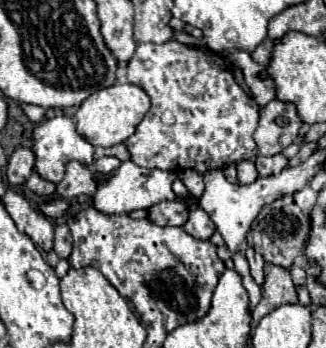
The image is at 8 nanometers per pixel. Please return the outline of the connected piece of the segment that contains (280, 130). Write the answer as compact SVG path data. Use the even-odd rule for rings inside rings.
M272 99L260 109L260 123L254 131L254 141L260 155L274 155L288 147L302 125L298 111L292 103Z

